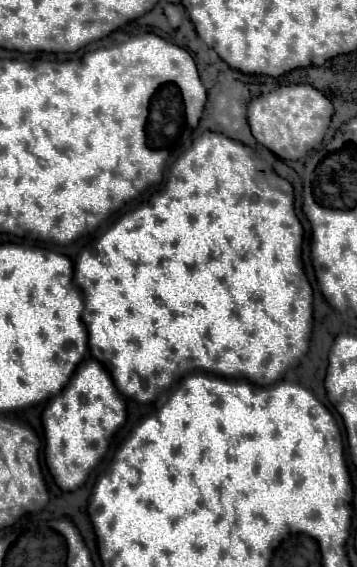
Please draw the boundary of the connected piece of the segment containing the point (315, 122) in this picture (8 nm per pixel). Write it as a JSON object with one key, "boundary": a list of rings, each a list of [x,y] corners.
{"boundary":[[[310,85],[278,87],[268,95],[252,99],[248,105],[248,125],[254,139],[284,161],[298,161],[312,147],[316,147],[324,139],[330,117],[332,117],[330,99]]]}

